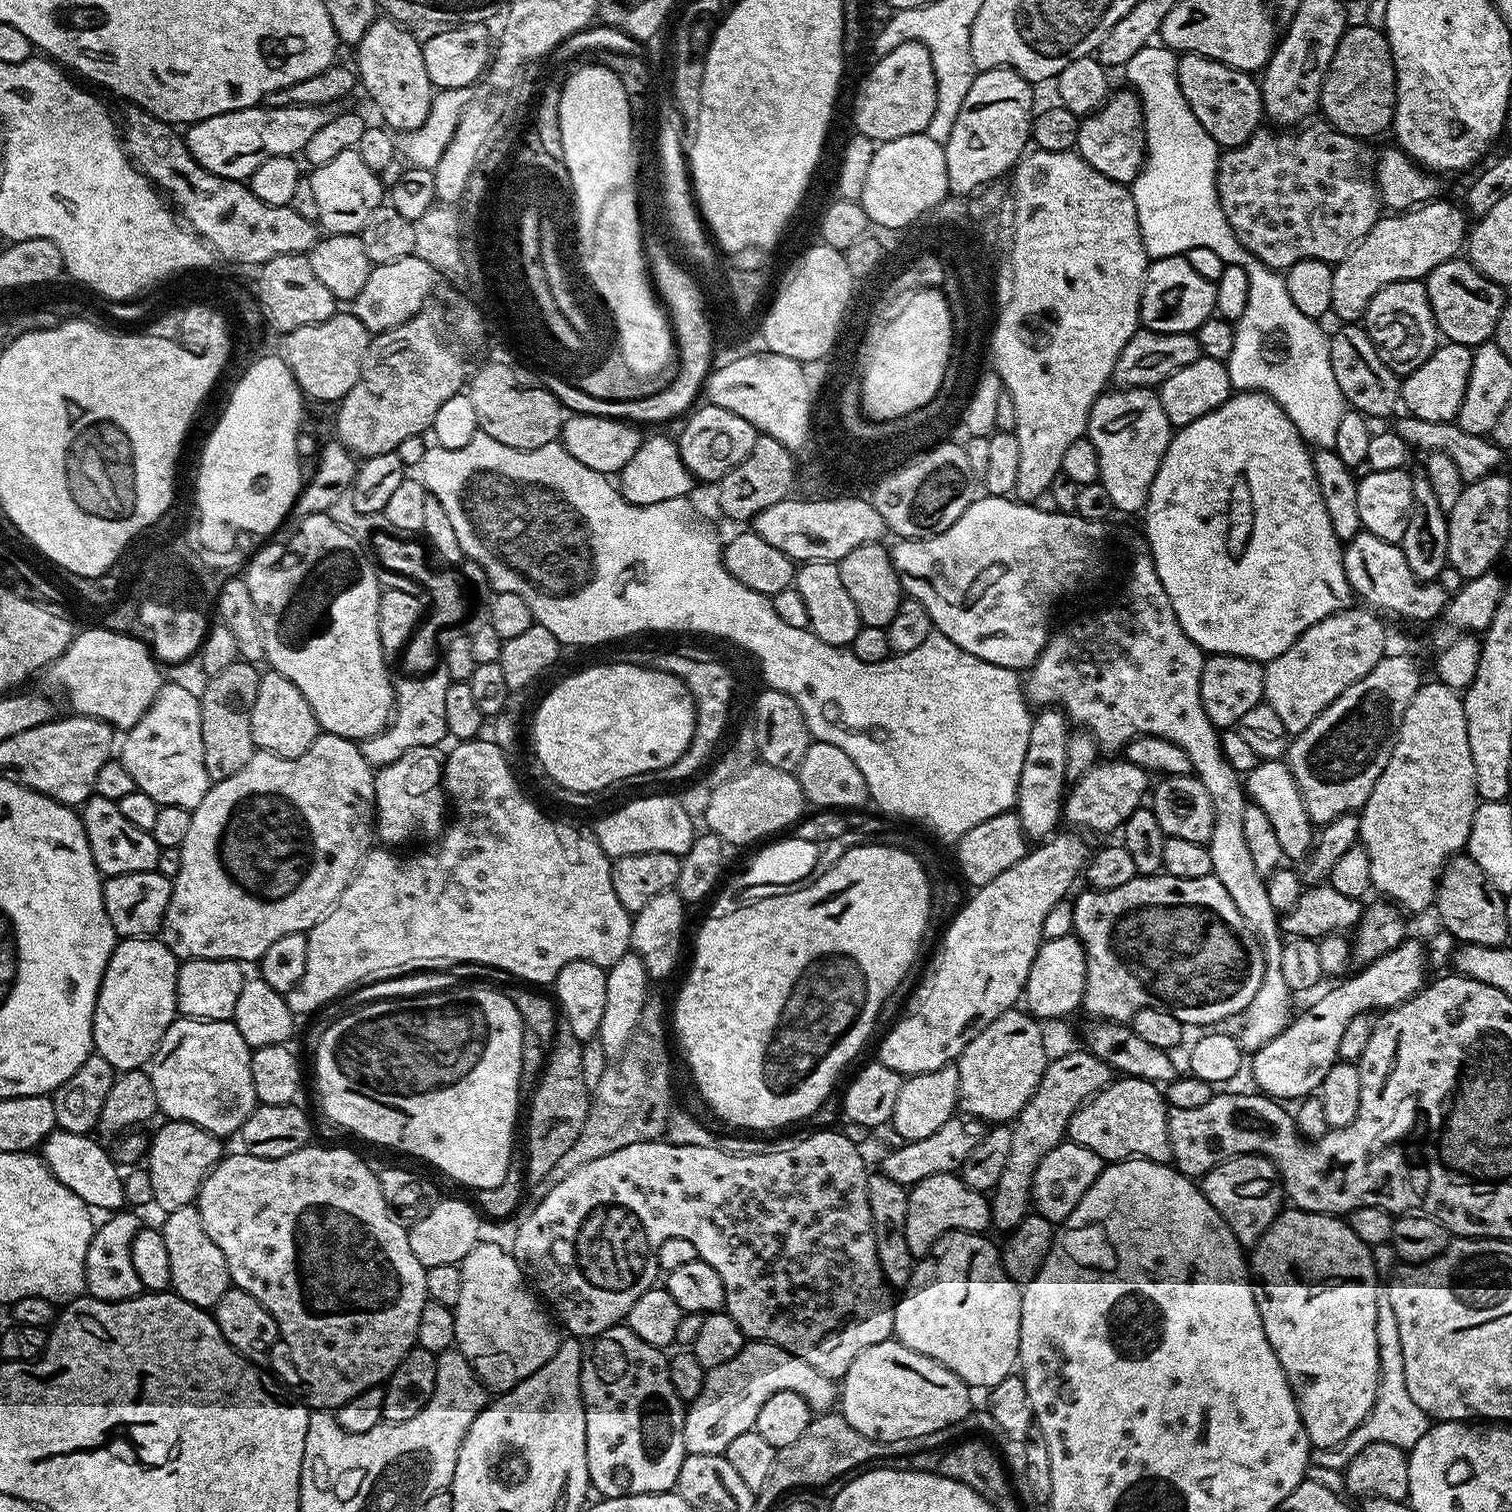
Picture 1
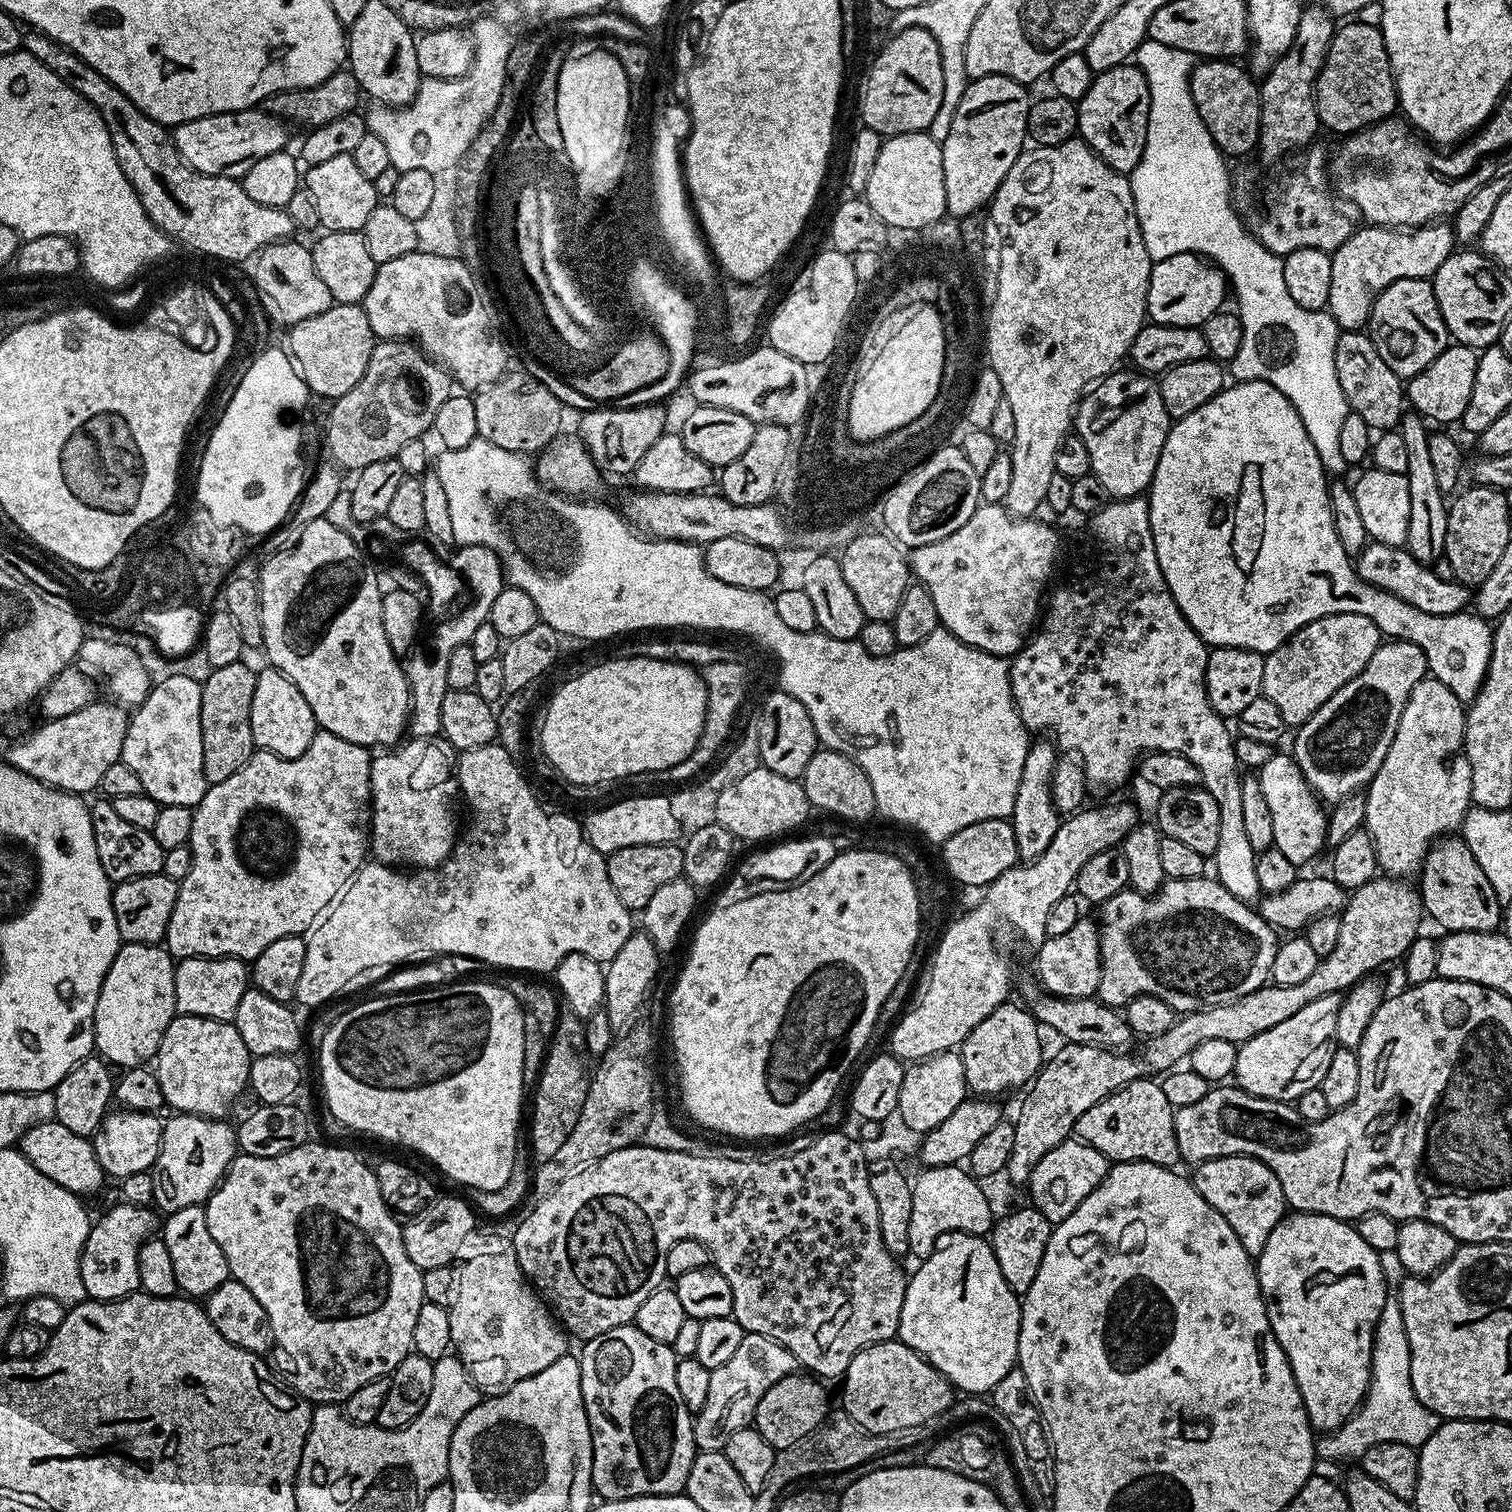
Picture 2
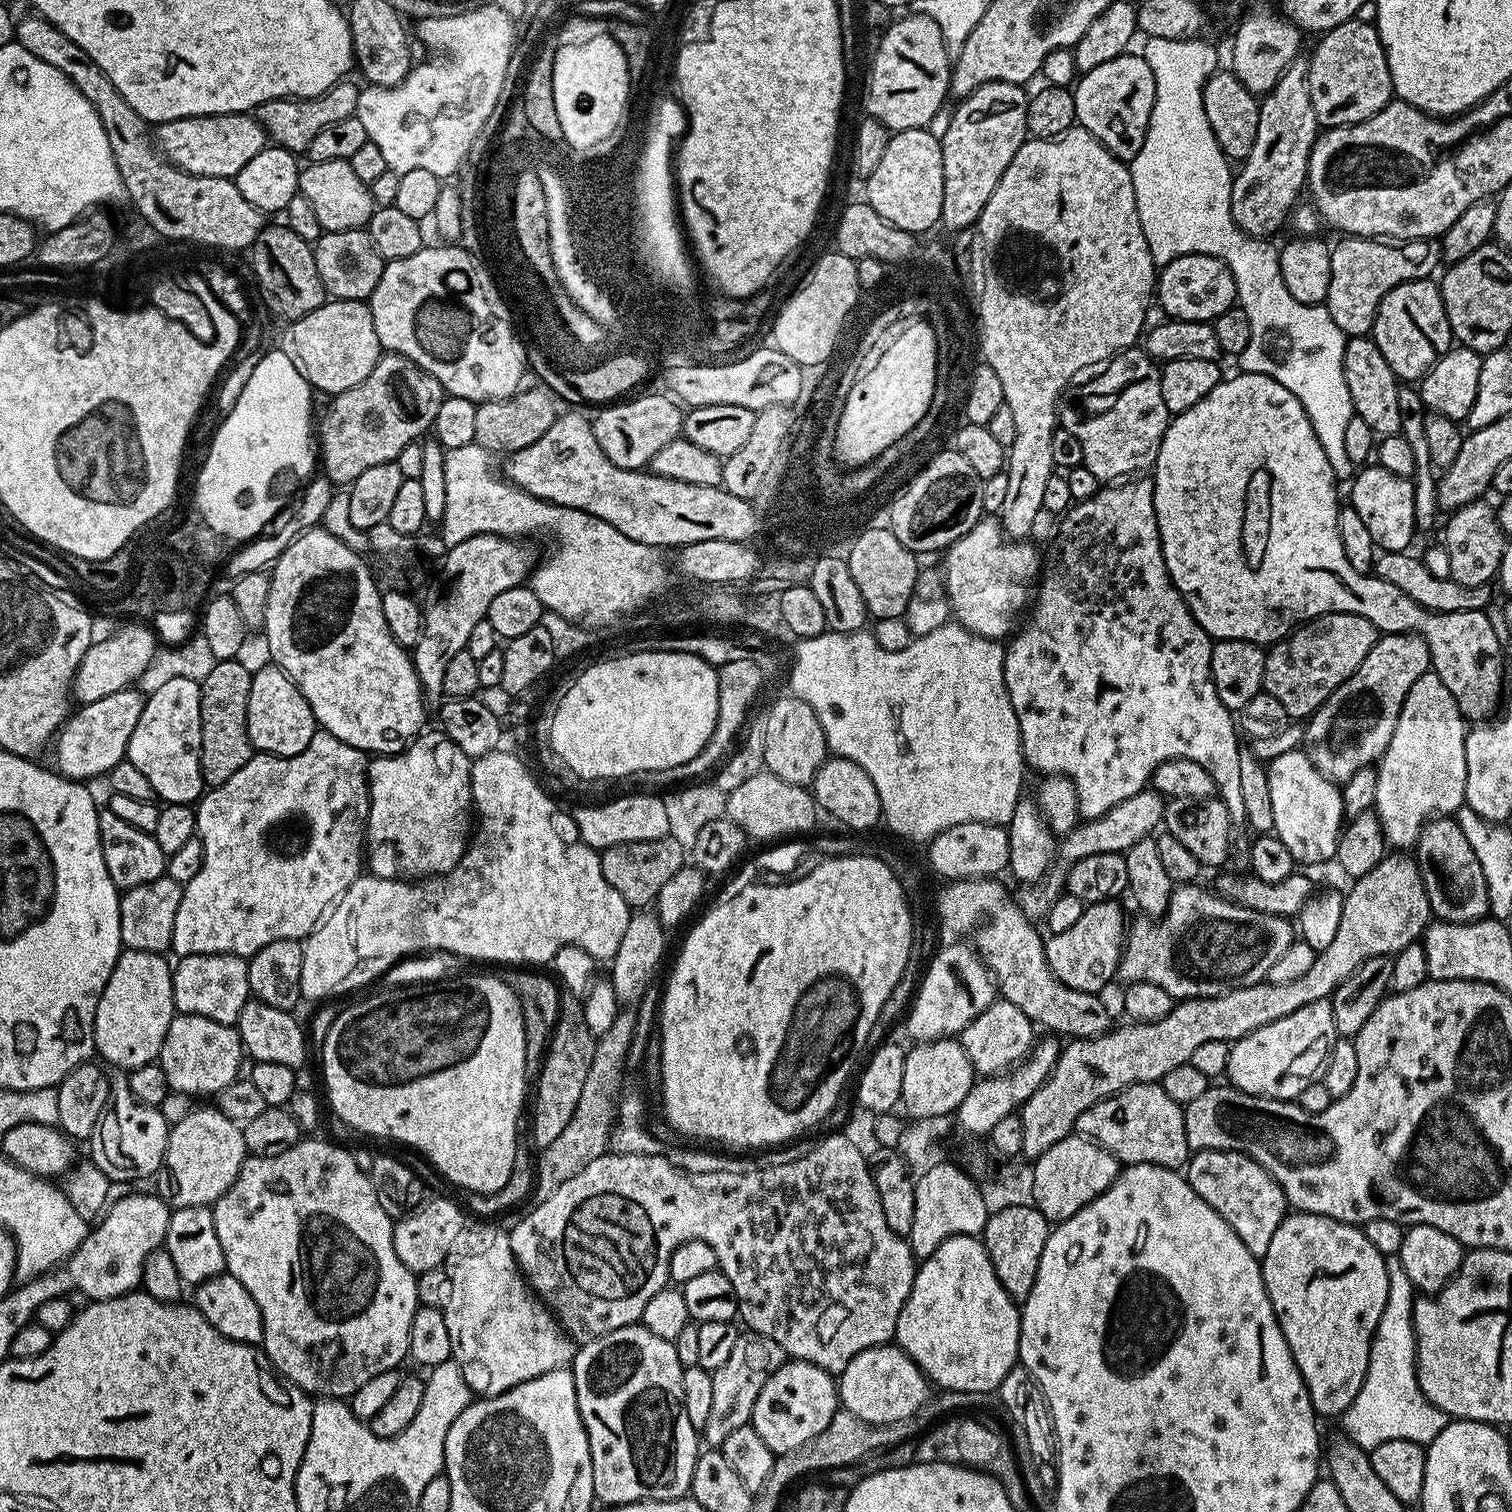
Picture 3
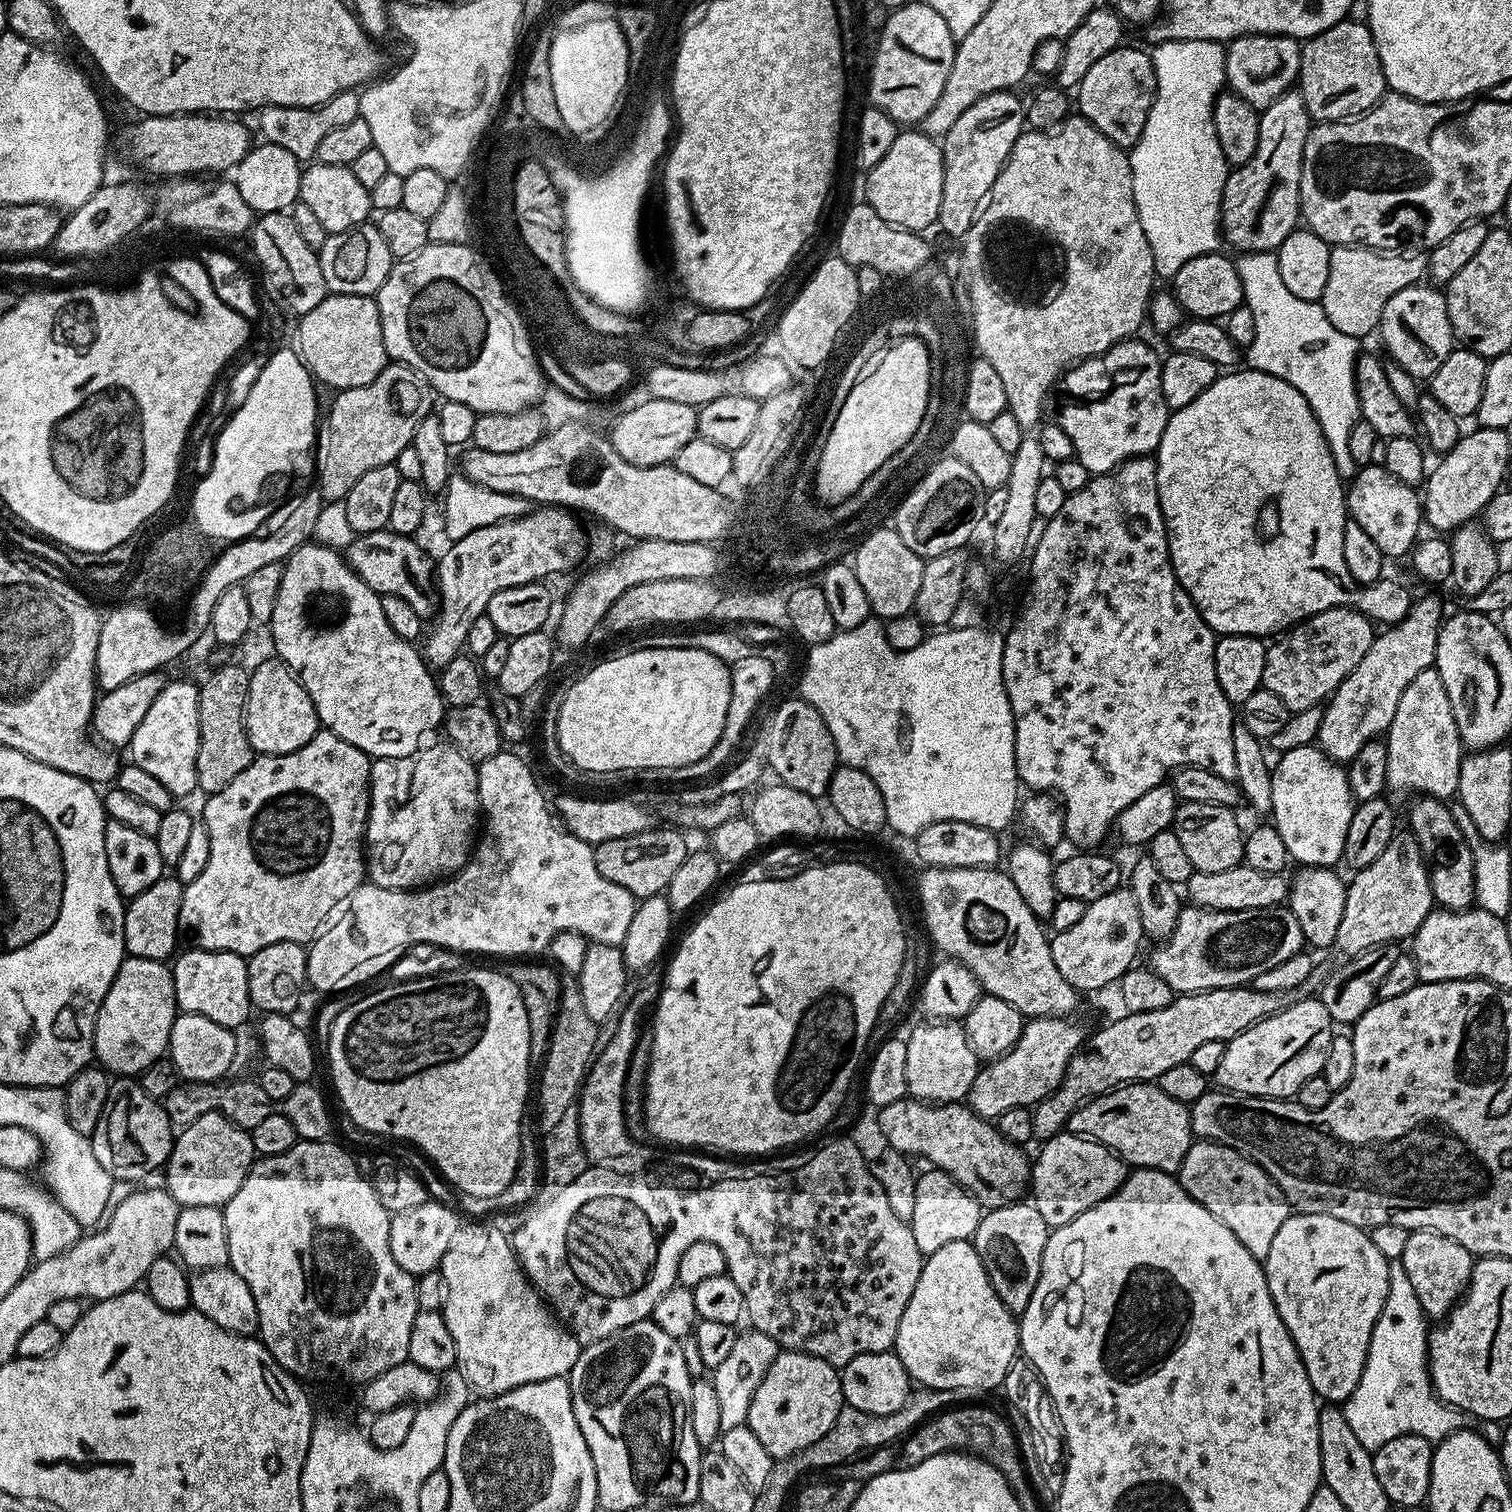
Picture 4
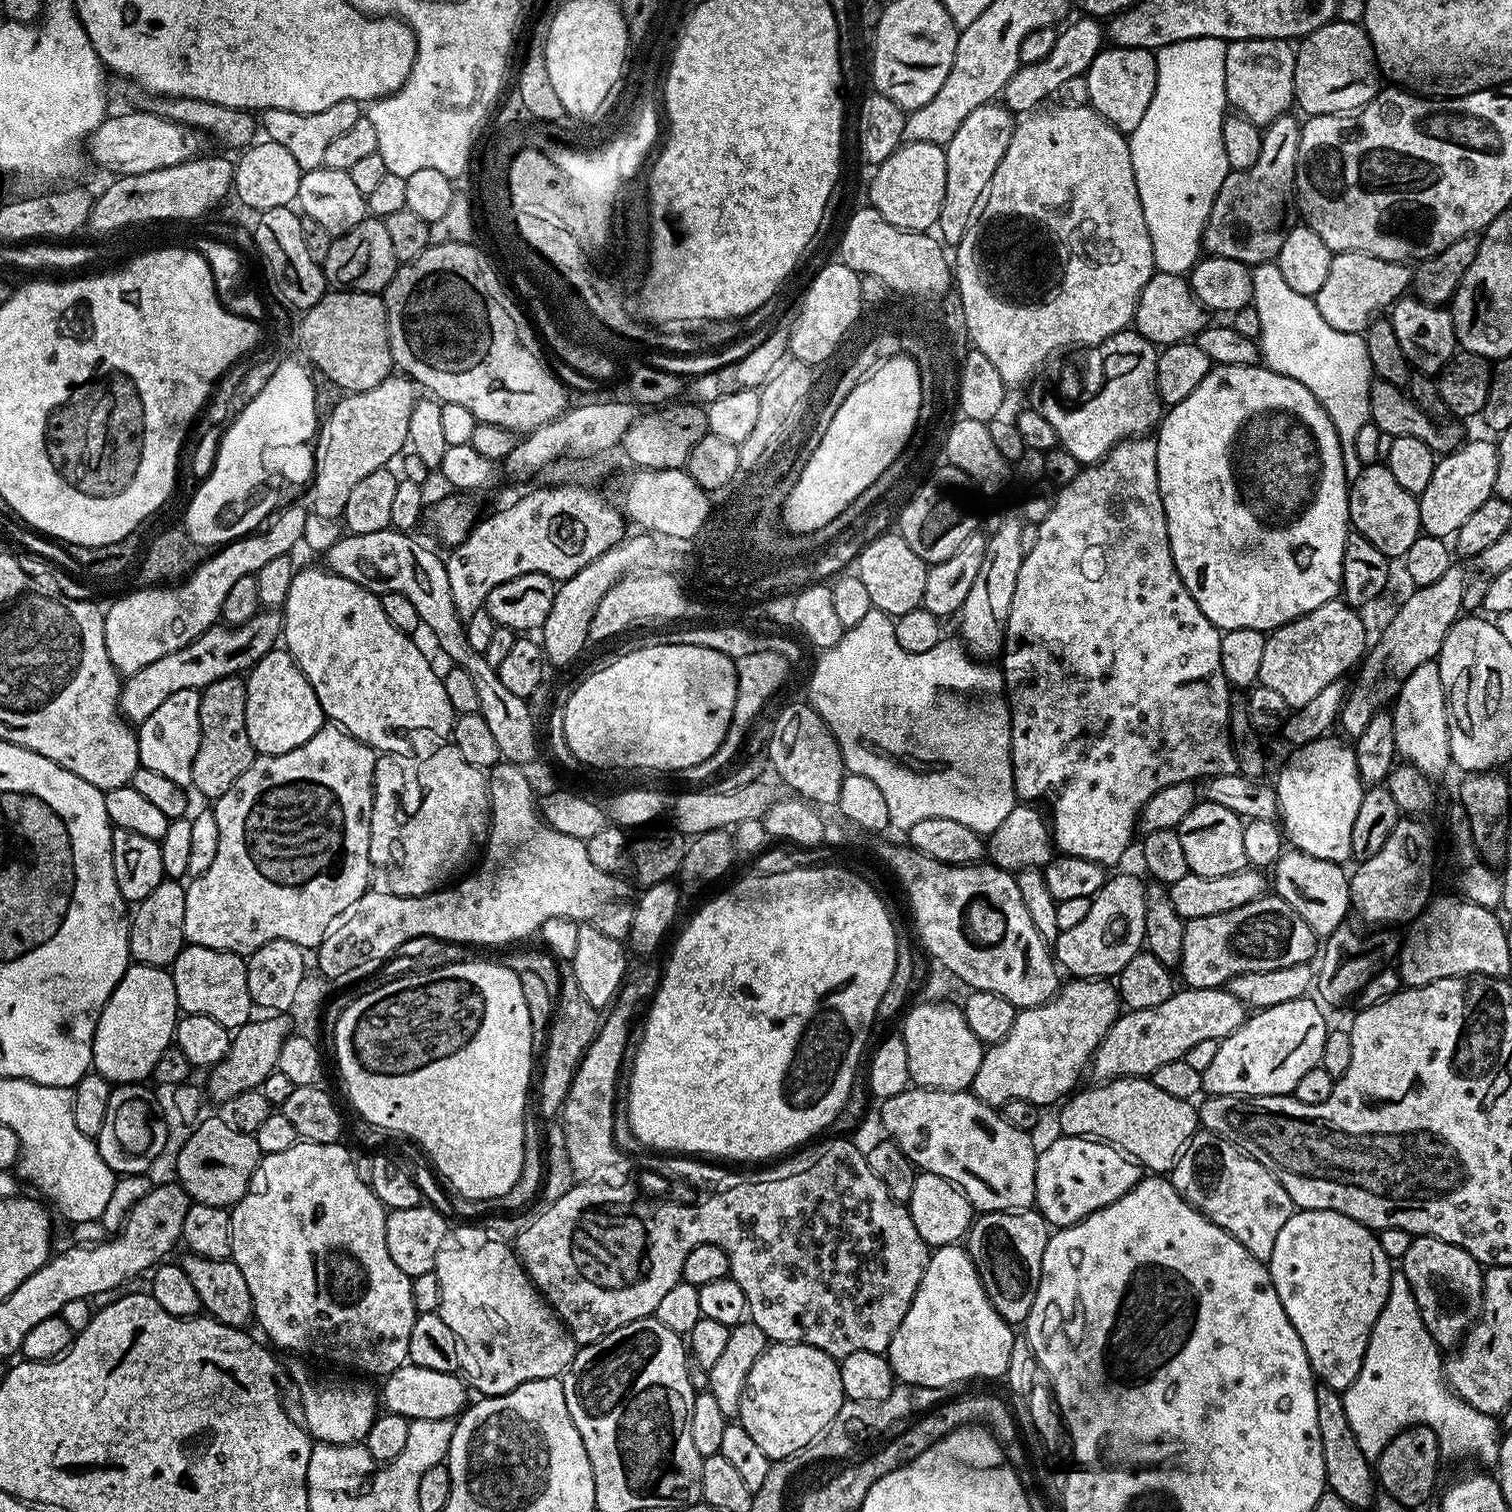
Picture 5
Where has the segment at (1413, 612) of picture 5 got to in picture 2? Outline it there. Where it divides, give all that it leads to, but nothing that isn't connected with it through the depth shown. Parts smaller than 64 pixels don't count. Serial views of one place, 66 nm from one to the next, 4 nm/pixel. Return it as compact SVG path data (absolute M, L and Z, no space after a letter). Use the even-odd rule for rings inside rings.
M1389 639L1381 643L1378 650L1374 650L1374 658L1366 662L1358 678L1350 678L1350 682L1346 682L1346 686L1342 686L1342 690L1330 698L1330 702L1326 702L1306 723L1295 729L1296 745L1290 749L1291 755L1321 801L1335 802L1367 789L1386 758L1386 750L1390 750L1390 742L1394 742L1402 710L1406 710L1406 702L1410 698L1410 690L1414 690L1414 686L1418 686L1418 682L1428 675L1424 651L1405 640Z

